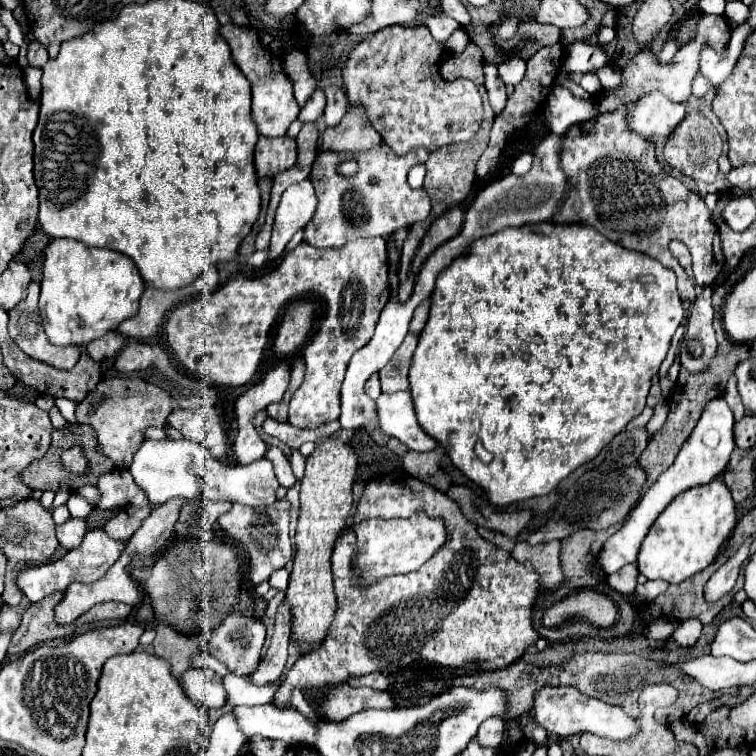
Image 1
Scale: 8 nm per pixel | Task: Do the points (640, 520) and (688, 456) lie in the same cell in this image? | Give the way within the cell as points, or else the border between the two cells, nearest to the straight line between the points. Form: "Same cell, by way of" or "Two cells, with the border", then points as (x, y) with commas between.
Same cell, by way of (665, 488)

